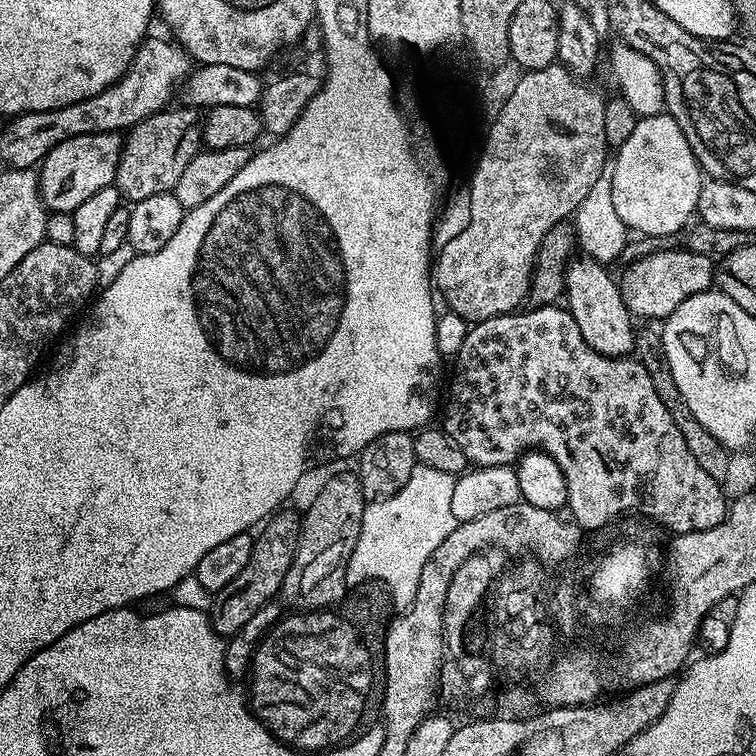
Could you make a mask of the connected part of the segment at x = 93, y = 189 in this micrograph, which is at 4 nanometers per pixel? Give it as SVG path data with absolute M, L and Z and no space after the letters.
M99 132L98 134L82 134L78 138L66 138L66 142L58 142L54 150L45 153L44 159L38 165L38 175L40 178L40 199L44 201L45 208L49 213L69 212L82 206L90 194L98 194L106 186L115 184L116 171L120 155L124 149L124 136L119 132Z

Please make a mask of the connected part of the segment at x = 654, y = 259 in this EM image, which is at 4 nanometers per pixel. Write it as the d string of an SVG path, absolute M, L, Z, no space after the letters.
M687 247L659 250L634 259L627 265L624 280L619 281L620 293L633 317L644 319L644 322L663 322L686 298L694 298L694 294L709 291L714 284L714 261L706 258L706 254L694 254Z

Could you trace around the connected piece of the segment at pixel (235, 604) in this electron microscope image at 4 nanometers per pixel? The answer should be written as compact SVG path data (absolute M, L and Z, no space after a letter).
M277 511L255 533L250 550L250 562L246 562L242 574L238 574L238 578L234 578L230 586L222 586L222 590L214 594L209 620L212 628L221 637L231 637L257 613L261 606L273 603L280 596L280 588L284 585L286 570L290 570L294 562L294 554L298 550L301 522L299 515L295 516L292 512L284 511Z

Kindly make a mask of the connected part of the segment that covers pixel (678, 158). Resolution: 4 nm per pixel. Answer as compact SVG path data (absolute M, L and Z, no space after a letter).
M661 112L639 117L633 133L615 151L613 162L609 180L614 210L629 231L665 239L685 229L690 216L695 215L704 174L682 128L671 115Z

